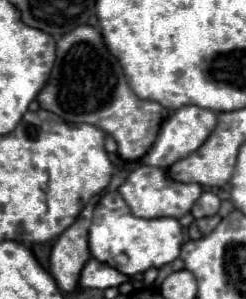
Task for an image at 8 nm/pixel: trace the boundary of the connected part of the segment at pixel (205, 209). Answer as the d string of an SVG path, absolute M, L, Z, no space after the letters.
M205 190L205 192L201 194L201 198L195 202L195 206L193 206L191 214L193 214L195 218L215 216L215 214L217 214L217 210L219 210L219 206L221 206L219 196L217 196L215 192L211 192L211 190Z

